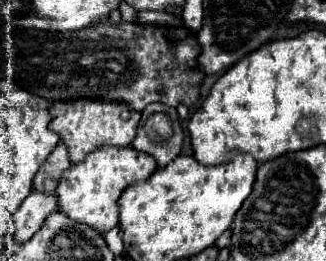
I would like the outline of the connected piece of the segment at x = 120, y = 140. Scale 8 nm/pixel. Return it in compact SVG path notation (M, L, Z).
M104 99L56 101L50 107L50 115L52 115L50 129L58 133L60 141L66 143L72 163L80 163L86 157L86 153L94 151L96 147L102 147L102 145L124 147L132 143L136 135L136 125L140 121L140 113L130 111L130 115L124 115L124 111L126 111L124 103L114 103L114 101L104 101Z

